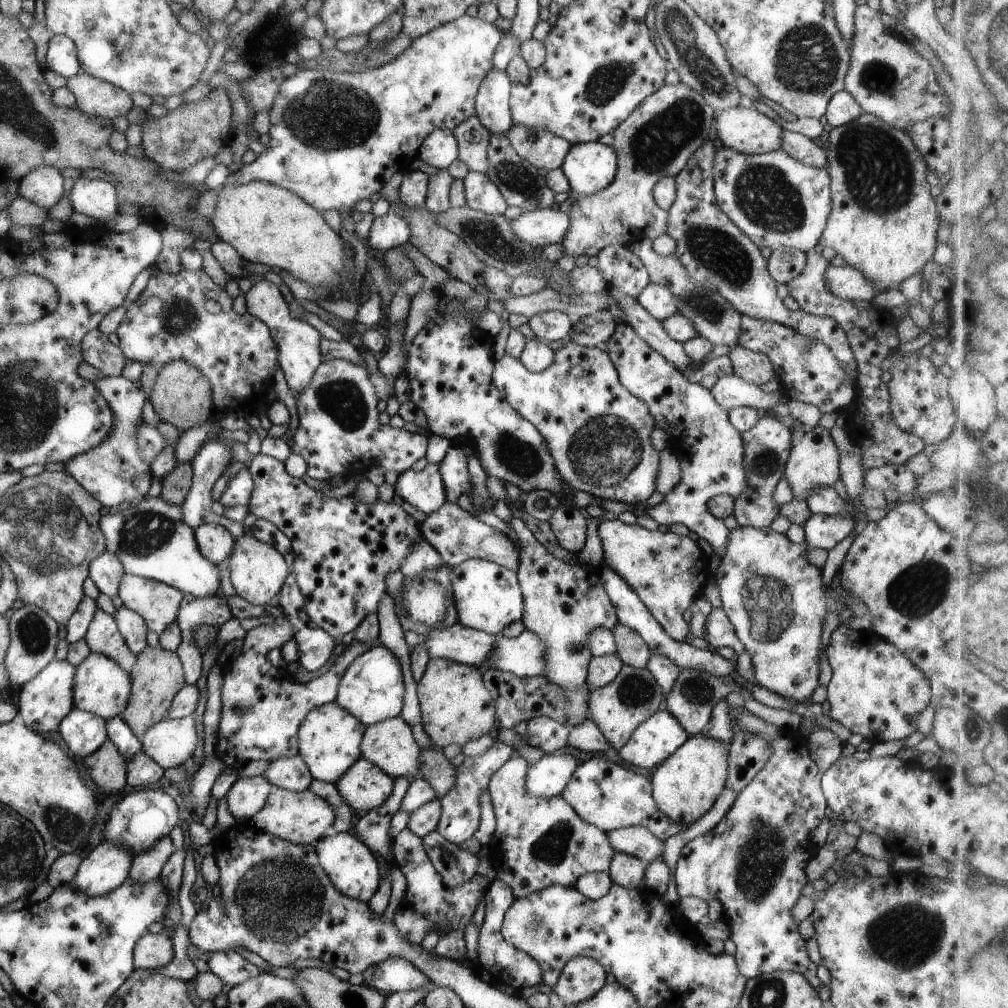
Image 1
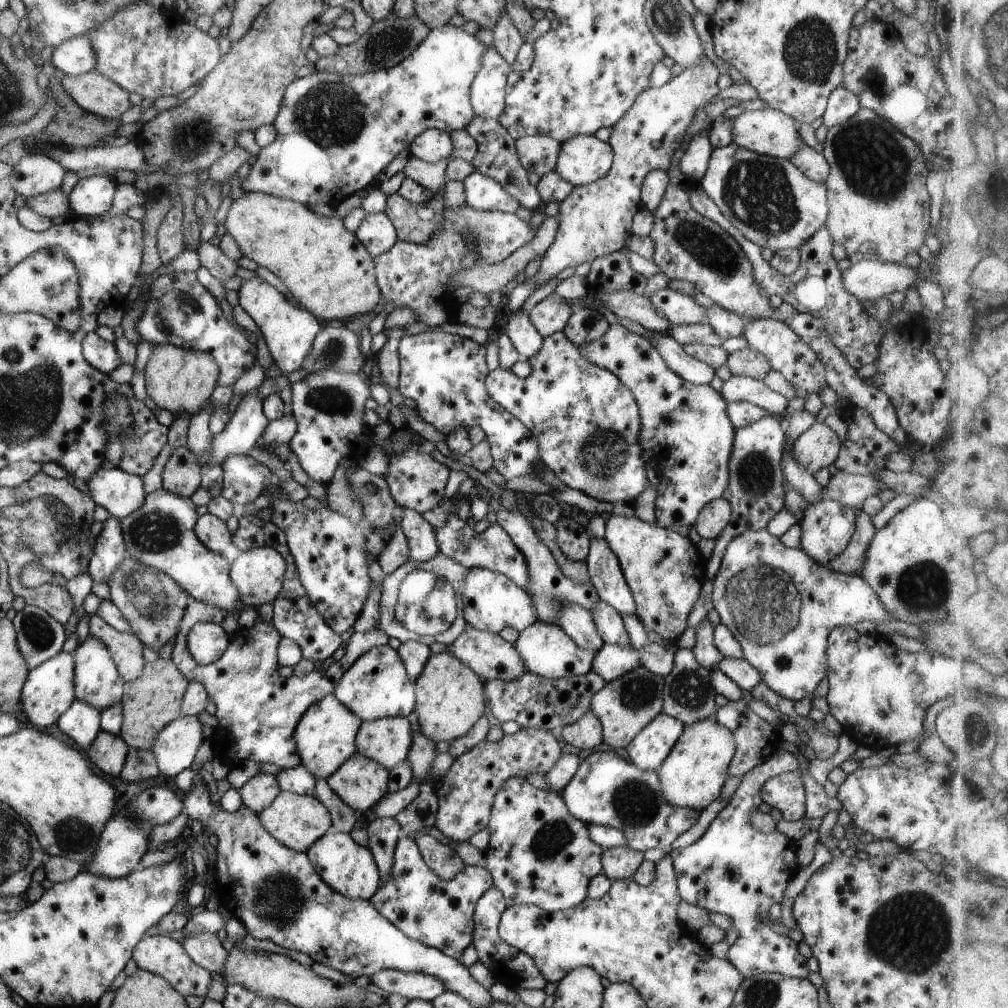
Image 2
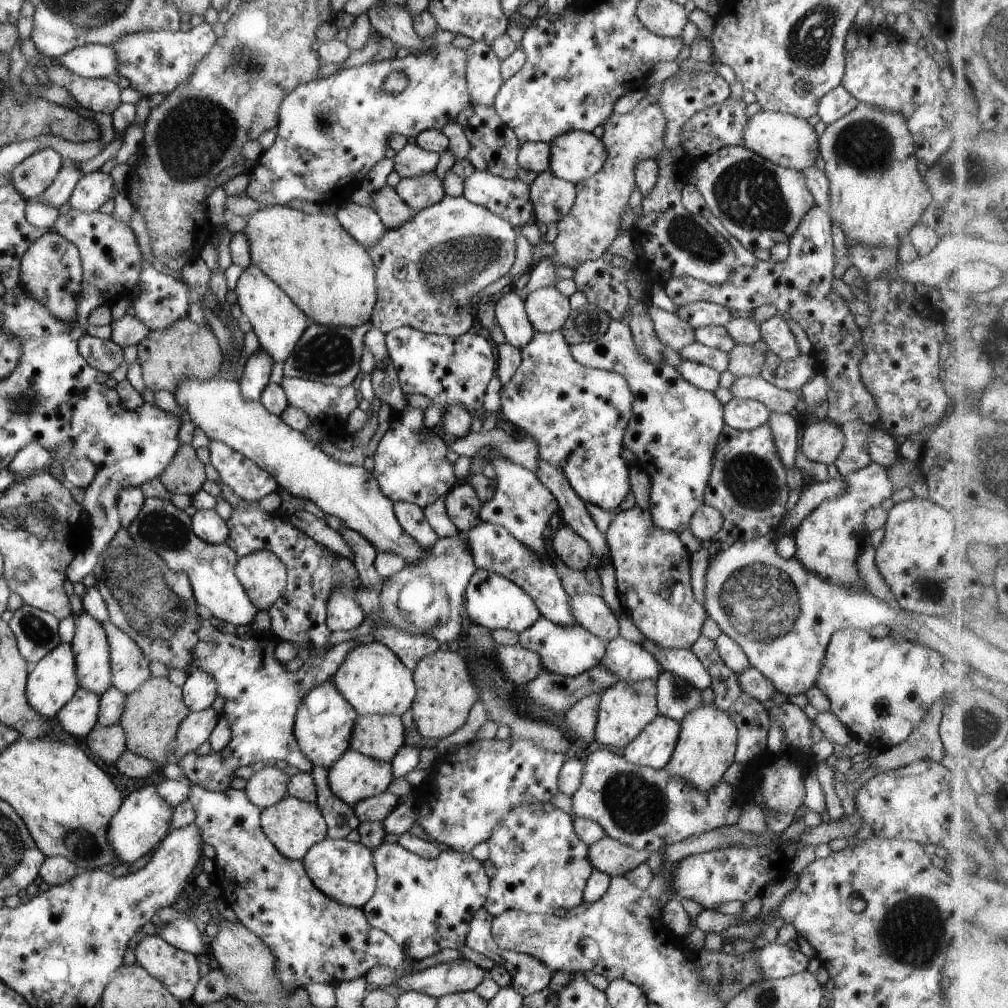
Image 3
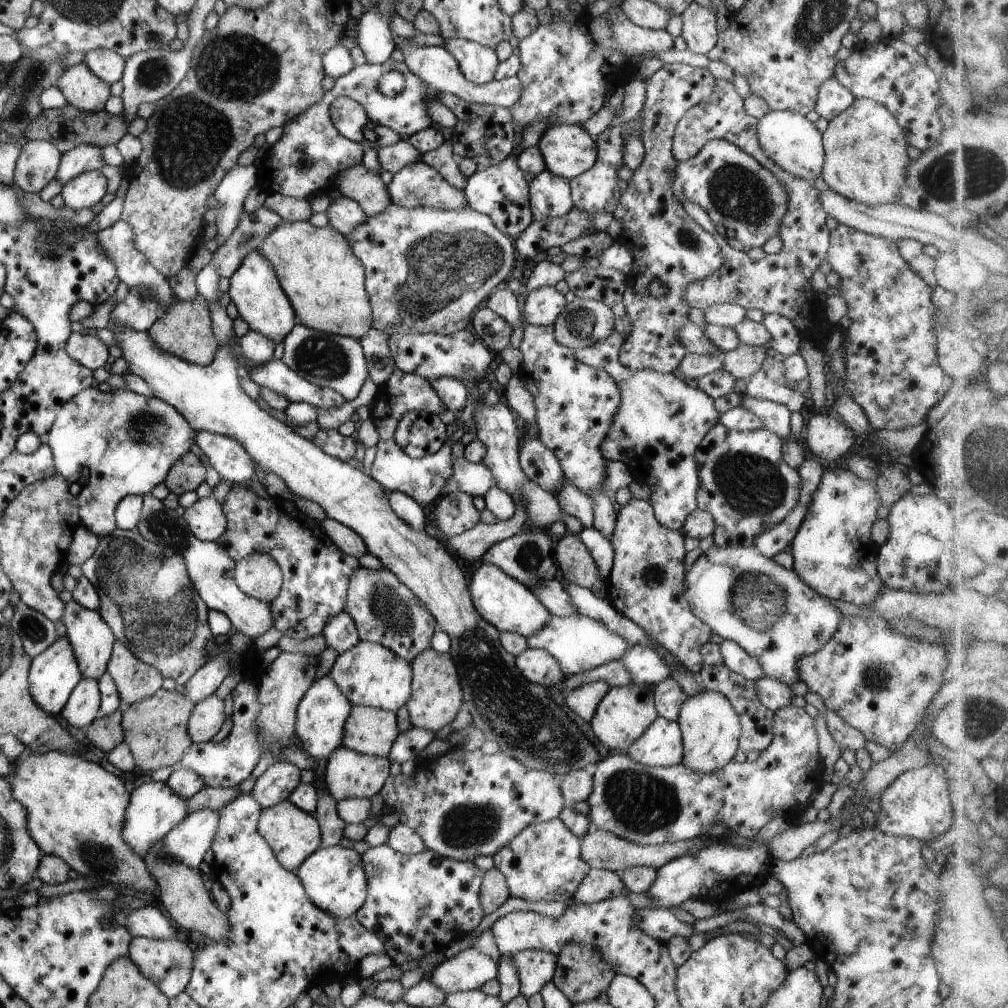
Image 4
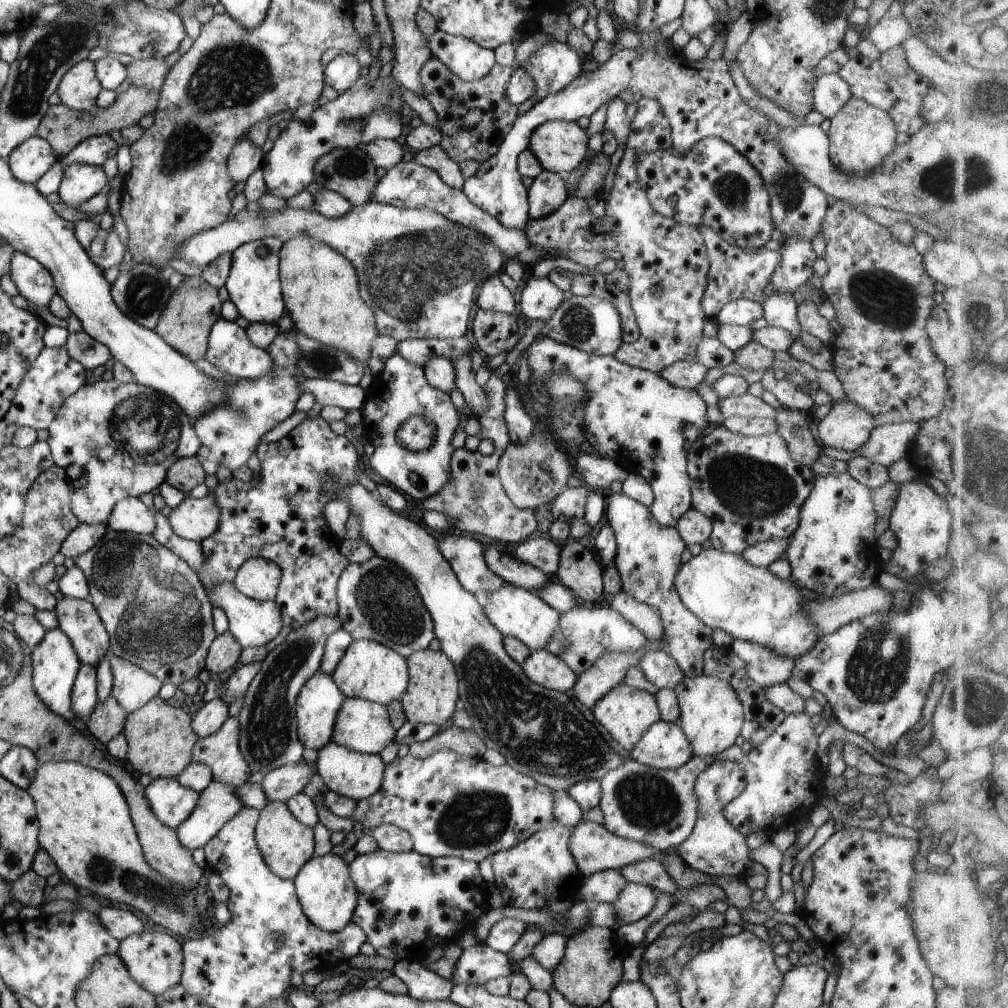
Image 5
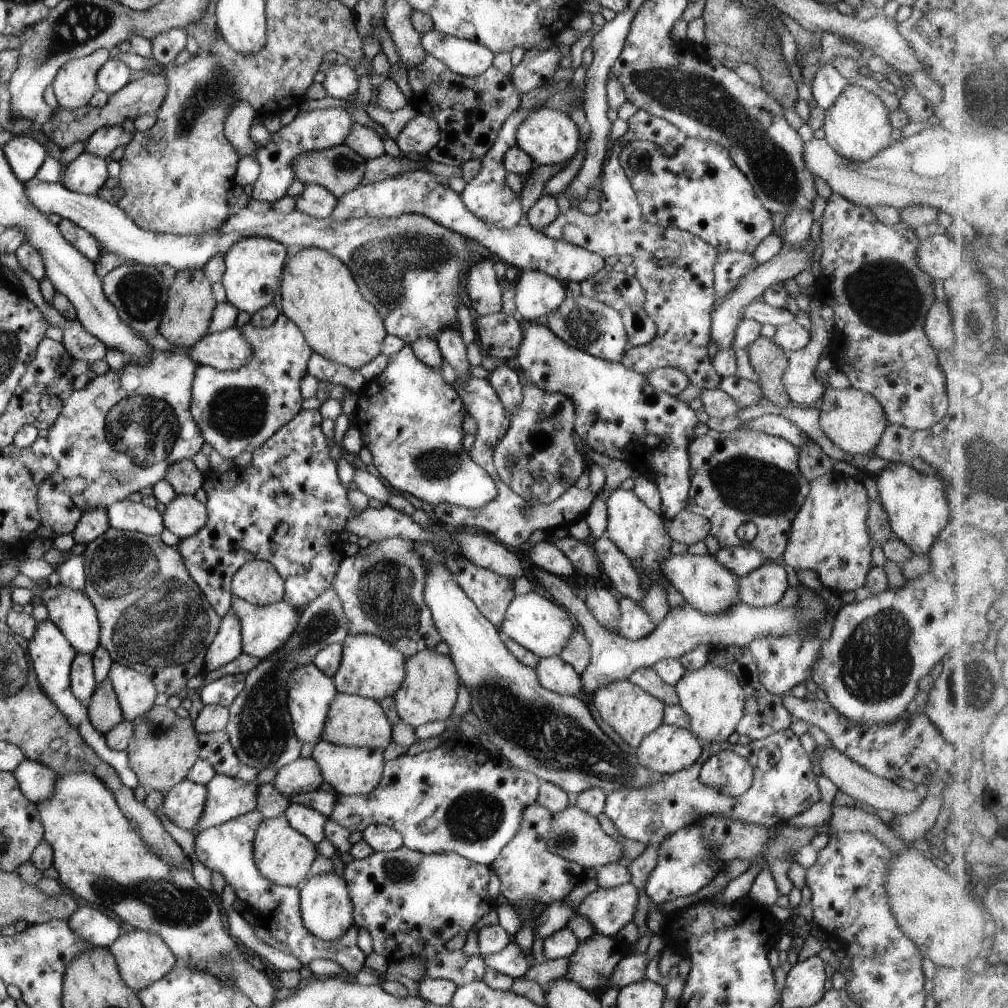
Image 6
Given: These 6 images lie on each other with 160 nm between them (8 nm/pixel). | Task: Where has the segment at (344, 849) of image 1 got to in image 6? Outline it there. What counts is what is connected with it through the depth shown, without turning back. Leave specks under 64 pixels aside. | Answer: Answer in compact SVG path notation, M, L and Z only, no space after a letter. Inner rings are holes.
M334 872L320 873L307 878L299 887L300 912L304 926L316 938L325 941L338 941L341 936L354 924L353 904L350 900L346 881Z

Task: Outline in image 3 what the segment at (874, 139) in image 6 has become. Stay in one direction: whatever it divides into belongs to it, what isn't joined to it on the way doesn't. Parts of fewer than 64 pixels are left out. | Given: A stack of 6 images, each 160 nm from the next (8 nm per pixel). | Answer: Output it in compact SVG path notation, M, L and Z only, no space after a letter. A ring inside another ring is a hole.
M859 103L852 112L827 126L819 140L819 155L826 163L824 174L830 182L830 204L826 208L830 220L840 227L850 244L862 244L868 248L900 248L908 239L908 232L918 225L922 212L932 203L932 194L917 168L914 140L905 119L876 108L874 104Z

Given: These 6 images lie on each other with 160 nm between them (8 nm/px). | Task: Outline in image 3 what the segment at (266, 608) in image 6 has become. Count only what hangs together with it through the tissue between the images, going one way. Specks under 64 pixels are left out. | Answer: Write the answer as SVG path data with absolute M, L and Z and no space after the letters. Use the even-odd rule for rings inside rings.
M146 498L143 504L143 511L139 513L139 517L135 523L128 526L127 532L134 538L136 544L140 544L142 548L156 552L162 556L164 563L174 572L184 572L189 576L194 600L200 606L204 606L210 610L212 617L221 622L232 623L234 626L252 626L258 610L252 605L248 599L247 593L244 591L234 572L237 564L237 555L225 543L216 545L208 544L204 540L200 540L194 535L191 528L191 517L184 510L181 510L170 500L162 498Z

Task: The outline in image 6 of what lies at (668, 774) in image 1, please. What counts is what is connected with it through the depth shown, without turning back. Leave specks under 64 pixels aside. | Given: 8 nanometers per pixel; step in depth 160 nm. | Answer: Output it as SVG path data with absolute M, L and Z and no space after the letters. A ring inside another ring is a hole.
M706 663L696 671L685 672L675 684L678 704L689 716L688 730L692 731L702 743L726 741L735 732L736 725L744 716L746 693L736 675L730 671Z

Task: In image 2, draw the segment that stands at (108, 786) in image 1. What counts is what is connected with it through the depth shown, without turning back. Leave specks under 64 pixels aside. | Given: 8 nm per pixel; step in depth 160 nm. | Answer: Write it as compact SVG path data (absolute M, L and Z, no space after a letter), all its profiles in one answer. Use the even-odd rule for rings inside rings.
M101 731L99 738L88 748L88 756L98 771L118 777L126 766L129 751L122 737Z

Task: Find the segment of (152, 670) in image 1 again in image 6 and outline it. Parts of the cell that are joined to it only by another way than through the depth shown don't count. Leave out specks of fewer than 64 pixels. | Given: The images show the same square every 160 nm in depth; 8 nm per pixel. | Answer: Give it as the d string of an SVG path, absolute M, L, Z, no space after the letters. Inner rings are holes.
M154 705L146 714L131 722L134 738L126 750L130 768L137 774L139 785L147 793L158 790L166 794L173 786L187 778L199 759L198 735L189 717L180 718L166 705Z

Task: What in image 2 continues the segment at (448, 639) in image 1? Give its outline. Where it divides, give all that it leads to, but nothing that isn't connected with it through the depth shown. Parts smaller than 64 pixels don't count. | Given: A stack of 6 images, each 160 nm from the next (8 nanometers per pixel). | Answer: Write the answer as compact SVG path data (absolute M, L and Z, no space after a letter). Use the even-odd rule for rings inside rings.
M467 625L466 630L446 647L452 656L456 656L456 659L466 664L482 682L490 680L514 681L518 676L523 676L524 672L527 672L516 648L500 638L499 634L480 631Z

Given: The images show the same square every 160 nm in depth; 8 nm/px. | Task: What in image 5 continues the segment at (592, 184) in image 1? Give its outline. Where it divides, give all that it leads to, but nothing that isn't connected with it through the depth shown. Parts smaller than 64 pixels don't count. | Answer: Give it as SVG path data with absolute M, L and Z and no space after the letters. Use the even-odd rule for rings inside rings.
M551 120L544 122L540 128L532 132L530 146L528 150L534 153L534 156L540 161L543 170L548 172L567 175L589 157L588 153L589 137L586 131L582 129L577 122Z

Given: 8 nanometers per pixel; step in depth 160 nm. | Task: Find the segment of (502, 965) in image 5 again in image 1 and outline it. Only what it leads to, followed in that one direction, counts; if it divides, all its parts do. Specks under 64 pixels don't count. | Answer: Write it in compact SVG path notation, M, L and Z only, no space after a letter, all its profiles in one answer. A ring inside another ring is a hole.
M390 956L376 966L366 968L363 975L364 983L368 987L386 996L394 992L418 990L429 982L429 979L412 962L400 956Z

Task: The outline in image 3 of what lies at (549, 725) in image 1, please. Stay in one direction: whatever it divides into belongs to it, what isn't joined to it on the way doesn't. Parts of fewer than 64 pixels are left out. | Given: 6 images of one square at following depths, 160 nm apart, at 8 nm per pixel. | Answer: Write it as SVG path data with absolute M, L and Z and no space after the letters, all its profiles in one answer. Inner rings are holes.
M507 738L506 740L476 740L470 744L466 744L466 746L460 746L456 752L446 753L438 759L433 769L435 770L436 779L431 782L426 782L424 787L426 787L426 799L417 803L421 808L421 816L418 819L418 823L430 838L436 842L442 842L446 844L450 849L470 853L472 848L476 847L476 844L481 844L482 842L487 842L488 838L492 836L492 832L494 828L498 826L500 820L502 820L502 816L504 814L508 814L510 810L514 810L516 806L520 806L520 804L524 804L524 802L530 802L530 804L547 804L552 803L554 800L554 796L558 794L558 776L561 770L561 767L564 765L564 762L567 760L567 756L564 754L560 754L560 752L552 752L552 750L544 750L544 748L540 748L540 746L536 746L532 740L524 740L524 738Z

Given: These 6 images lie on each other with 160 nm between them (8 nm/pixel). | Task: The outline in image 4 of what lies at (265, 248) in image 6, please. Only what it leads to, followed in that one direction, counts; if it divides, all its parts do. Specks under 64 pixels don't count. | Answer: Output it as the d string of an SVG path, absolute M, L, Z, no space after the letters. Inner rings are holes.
M252 250L248 256L242 260L240 268L232 274L230 278L230 291L228 292L231 302L238 309L239 317L248 324L250 331L258 332L262 336L272 338L274 342L284 342L284 338L292 332L297 325L296 312L290 304L290 300L282 291L278 278L272 264L264 260L260 250Z

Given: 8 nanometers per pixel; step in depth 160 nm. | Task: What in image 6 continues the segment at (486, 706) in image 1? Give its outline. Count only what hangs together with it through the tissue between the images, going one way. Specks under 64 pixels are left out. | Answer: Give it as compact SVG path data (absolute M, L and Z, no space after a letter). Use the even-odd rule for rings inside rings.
M430 649L421 650L406 659L405 680L393 696L396 712L404 723L414 728L430 721L446 720L452 715L460 685L455 664L448 655Z

